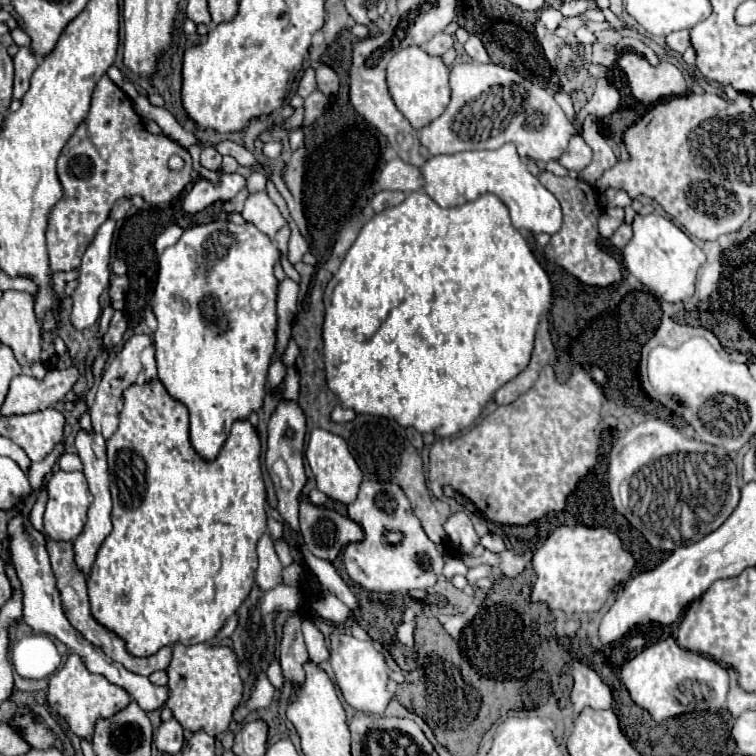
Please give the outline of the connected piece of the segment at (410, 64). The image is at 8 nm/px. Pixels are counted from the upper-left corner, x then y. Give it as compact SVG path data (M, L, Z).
M417 45L401 49L387 65L387 85L391 99L415 129L421 129L433 119L437 119L449 105L447 77L449 77L449 67L445 65L445 61L439 55L429 55Z

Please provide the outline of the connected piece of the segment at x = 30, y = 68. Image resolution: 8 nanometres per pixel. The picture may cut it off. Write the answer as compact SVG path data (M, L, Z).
M19 47L19 53L13 57L15 61L15 83L13 83L13 99L21 99L29 89L31 75L37 67L37 57L29 47Z

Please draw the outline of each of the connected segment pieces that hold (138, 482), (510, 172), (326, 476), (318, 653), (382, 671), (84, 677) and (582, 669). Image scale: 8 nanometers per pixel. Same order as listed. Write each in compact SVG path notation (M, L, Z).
M151 381L145 385L131 385L123 393L123 411L119 413L119 429L115 435L107 441L107 461L109 461L109 481L111 481L111 495L113 495L113 511L111 511L111 521L113 521L113 531L107 535L103 541L95 565L89 573L87 579L87 591L89 591L89 601L91 601L91 615L95 617L97 623L113 631L119 639L123 639L127 651L133 657L149 657L155 655L161 647L165 645L197 645L197 643L207 643L211 641L219 629L223 627L225 619L231 617L239 605L245 601L249 595L253 583L255 583L255 569L257 569L257 541L259 537L267 531L267 519L265 519L265 485L263 485L263 475L261 475L261 443L257 437L255 427L249 421L235 421L233 429L221 447L221 453L217 455L215 461L205 461L201 459L191 443L189 443L189 413L185 405L173 401L167 393L167 389L159 381Z
M507 143L499 149L493 151L461 151L461 153L453 153L453 155L433 155L431 159L425 161L425 165L419 169L423 175L423 191L441 207L455 207L455 205L463 205L467 201L477 199L481 193L493 193L497 195L505 207L511 213L511 221L515 225L515 229L527 229L531 233L557 233L561 227L561 207L559 201L555 199L555 195L551 191L547 191L539 179L535 175L529 173L527 165L519 159L517 149L513 147L513 143Z
M319 427L313 429L311 435L309 435L309 441L307 441L305 457L309 461L309 467L311 467L313 475L315 475L319 491L323 491L327 497L331 497L335 501L341 501L345 505L351 503L357 497L359 485L363 481L363 473L357 467L353 455L349 453L347 443L339 435L333 435L333 433L329 433L325 429L319 429Z
M303 621L303 637L305 637L305 645L307 645L307 651L309 651L311 663L319 665L321 661L329 659L329 651L327 651L325 639L323 639L321 631L313 623Z
M331 633L331 667L337 679L337 685L345 697L345 701L363 713L383 715L389 699L393 697L387 691L387 667L383 655L373 647L373 641L361 641L347 633Z
M69 653L67 663L49 679L49 689L47 689L47 703L49 707L61 715L69 729L81 737L91 741L93 737L93 727L97 723L97 719L107 719L113 717L117 711L125 709L131 703L131 697L125 689L111 685L103 675L93 675L85 669L85 665L81 663L81 657L75 653Z
M573 663L573 691L571 691L571 701L573 701L573 715L577 717L585 707L591 709L609 709L613 703L611 689L601 681L601 677L589 669L587 665Z

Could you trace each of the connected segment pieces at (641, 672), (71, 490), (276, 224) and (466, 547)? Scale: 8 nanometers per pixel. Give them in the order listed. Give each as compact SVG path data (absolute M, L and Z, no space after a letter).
M673 637L645 647L621 667L619 677L631 699L649 711L655 721L665 721L689 711L719 711L725 707L729 691L727 669L701 653L679 647Z
M57 471L57 473L49 475L47 491L49 491L49 501L47 501L47 509L45 509L45 517L43 517L43 531L49 539L65 539L67 543L71 543L83 531L83 525L87 519L87 509L93 501L93 495L89 495L87 479L79 471L75 471L75 473Z
M255 193L249 195L243 209L243 219L247 223L253 223L261 233L273 239L273 235L285 225L285 219L277 205L267 197L267 193Z
M453 513L447 521L445 521L445 533L451 539L451 543L461 551L473 551L479 545L479 537L473 531L471 519L465 513Z

